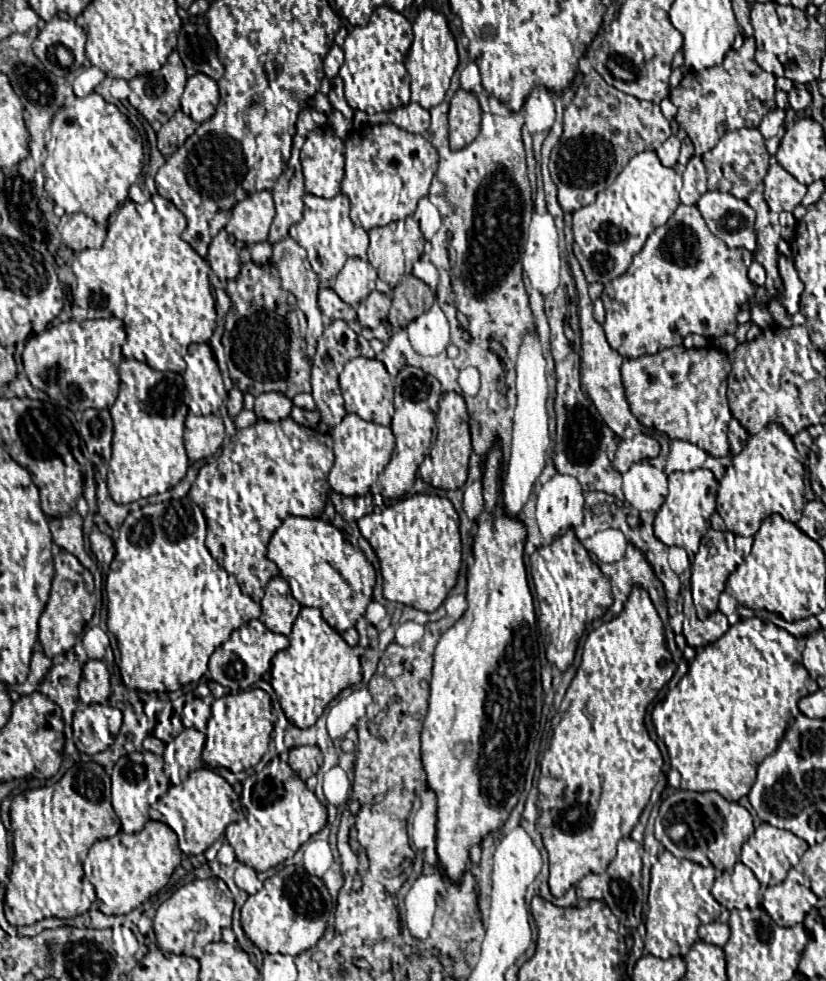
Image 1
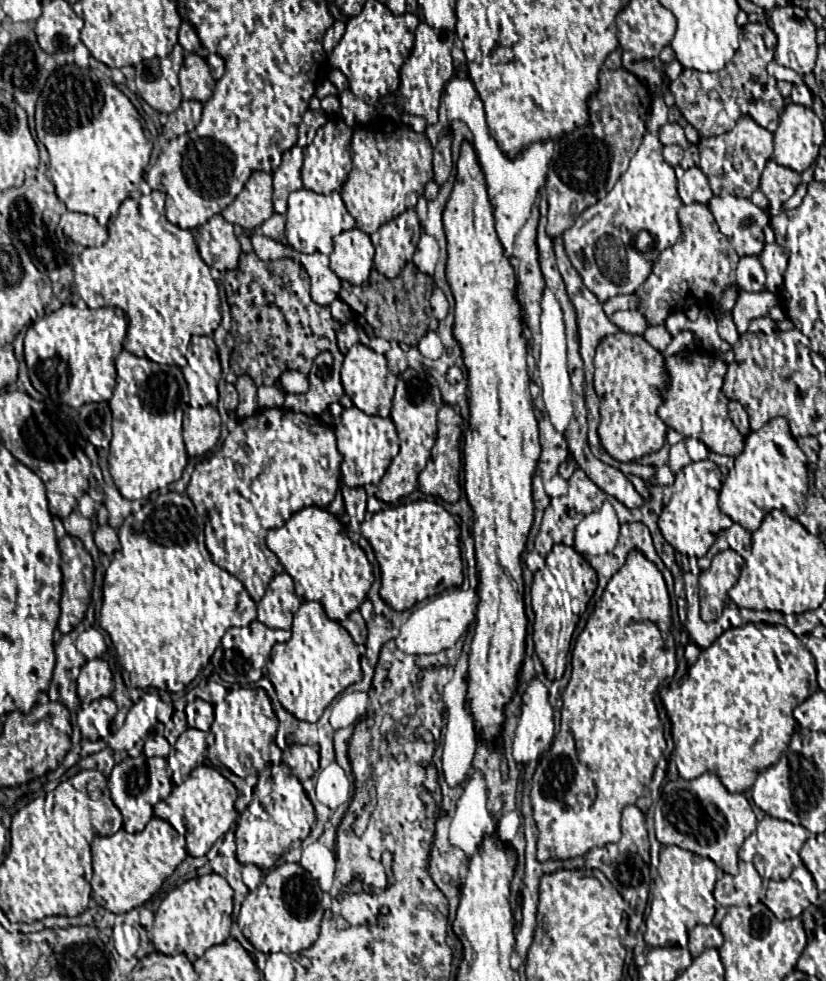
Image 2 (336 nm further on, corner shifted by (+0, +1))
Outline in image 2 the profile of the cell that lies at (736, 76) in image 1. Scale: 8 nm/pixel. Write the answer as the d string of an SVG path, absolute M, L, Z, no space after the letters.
M748 24L742 28L740 48L720 72L702 74L698 70L682 70L682 74L670 84L676 106L702 138L732 130L740 116L752 116L764 128L770 124L770 120L780 118L786 102L776 88L776 78L768 76L766 72L766 64L774 58L774 48L776 36L767 24Z

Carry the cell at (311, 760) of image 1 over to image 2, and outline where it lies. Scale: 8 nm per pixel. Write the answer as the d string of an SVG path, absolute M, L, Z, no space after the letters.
M292 744L284 750L282 756L284 764L290 768L290 772L298 778L298 780L306 780L312 778L312 774L320 768L318 746L310 746L304 744Z

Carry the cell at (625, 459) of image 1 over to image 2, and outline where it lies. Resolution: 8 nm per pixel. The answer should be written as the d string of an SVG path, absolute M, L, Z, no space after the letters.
M622 330L604 336L596 348L594 388L600 398L602 416L598 436L602 448L620 462L640 460L644 454L658 452L666 442L666 424L656 414L658 406L664 402L662 392L668 386L664 362L664 354L652 348L644 336Z

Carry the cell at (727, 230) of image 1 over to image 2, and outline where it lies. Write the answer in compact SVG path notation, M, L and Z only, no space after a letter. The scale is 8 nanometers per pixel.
M714 196L708 202L716 224L722 234L728 236L738 256L760 254L764 248L764 226L768 224L768 214L752 204L750 198L736 196Z

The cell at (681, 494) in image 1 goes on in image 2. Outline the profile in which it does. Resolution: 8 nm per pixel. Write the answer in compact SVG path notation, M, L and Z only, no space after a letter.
M712 460L692 462L676 474L676 482L672 486L672 498L664 506L664 510L658 518L658 526L660 526L666 542L680 554L686 554L690 558L706 556L706 552L714 544L718 532L728 530L734 524L718 508L720 486L722 486L722 474L720 474L720 468Z

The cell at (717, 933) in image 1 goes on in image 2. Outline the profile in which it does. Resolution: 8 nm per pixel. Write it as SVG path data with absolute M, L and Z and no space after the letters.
M698 925L689 932L688 949L693 958L698 957L706 948L720 948L724 942L722 932L715 925Z

